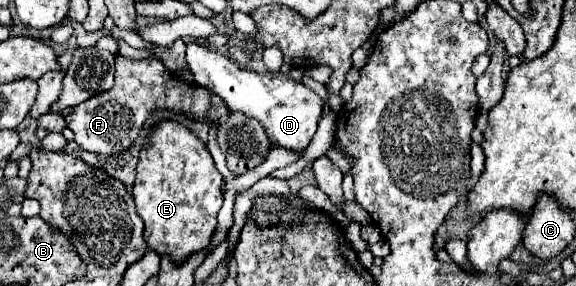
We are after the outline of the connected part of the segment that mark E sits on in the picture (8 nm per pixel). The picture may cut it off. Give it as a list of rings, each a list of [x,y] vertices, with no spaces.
[[[164,120],[152,132],[150,142],[140,152],[134,182],[136,212],[144,222],[144,240],[150,250],[168,254],[182,264],[194,252],[204,250],[216,230],[216,214],[222,206],[222,174],[208,148],[184,126]]]

